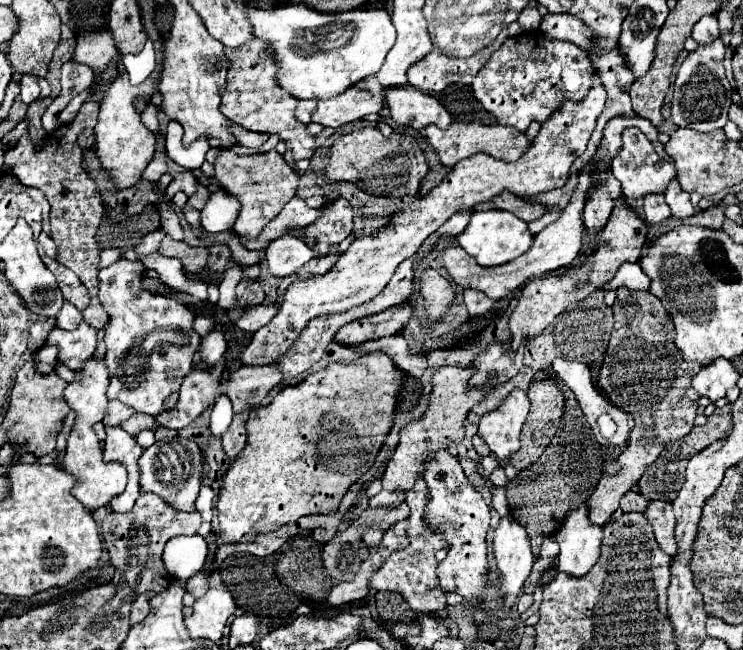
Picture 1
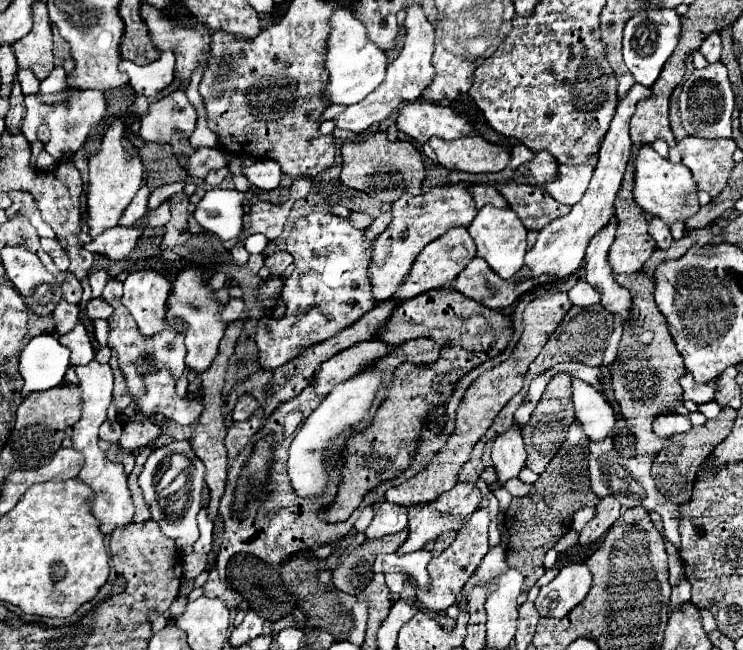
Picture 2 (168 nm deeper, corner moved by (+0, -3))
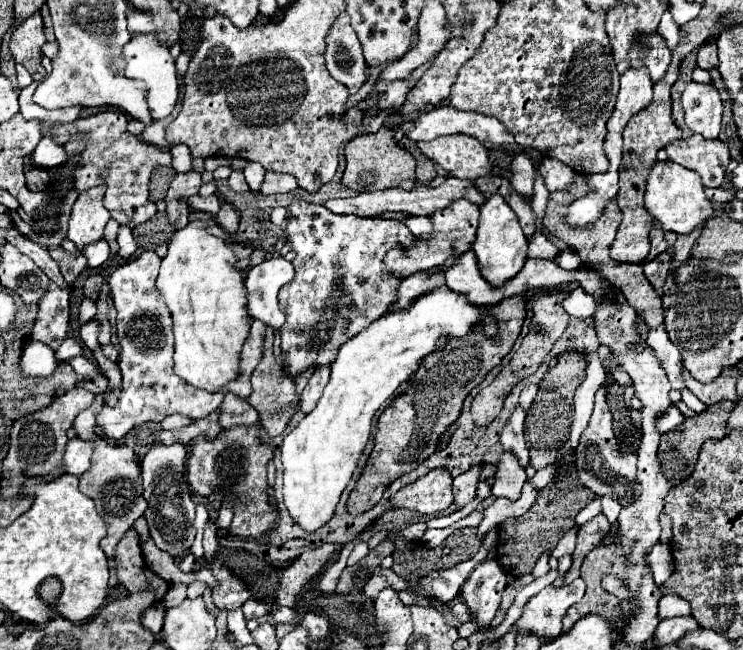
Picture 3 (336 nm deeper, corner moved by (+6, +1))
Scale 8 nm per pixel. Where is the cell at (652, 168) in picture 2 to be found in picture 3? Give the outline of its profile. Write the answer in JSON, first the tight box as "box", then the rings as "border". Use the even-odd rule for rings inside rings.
{"box":[644,160,714,234],"border":[[[666,160],[666,162],[656,162],[650,168],[646,182],[648,182],[646,196],[644,196],[646,210],[660,222],[660,226],[664,230],[670,230],[676,234],[688,234],[698,224],[702,224],[714,216],[712,204],[704,196],[704,186],[702,186],[702,180],[696,172],[684,168],[676,162]]]}

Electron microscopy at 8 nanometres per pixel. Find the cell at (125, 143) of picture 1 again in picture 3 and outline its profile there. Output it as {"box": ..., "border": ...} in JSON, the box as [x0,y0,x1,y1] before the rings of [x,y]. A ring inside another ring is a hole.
{"box":[68,186,110,250],"border":[[[102,186],[84,190],[72,206],[68,238],[82,250],[86,244],[98,242],[104,234],[104,226],[110,220],[110,212],[104,208]]]}

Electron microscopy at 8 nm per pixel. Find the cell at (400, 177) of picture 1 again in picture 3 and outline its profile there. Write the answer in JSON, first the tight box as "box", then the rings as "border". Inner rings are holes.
{"box":[342,128,416,192],"border":[[[382,128],[376,134],[360,134],[352,138],[346,144],[344,154],[346,154],[346,170],[342,176],[342,184],[346,188],[352,188],[356,192],[376,192],[376,190],[386,190],[386,188],[412,190],[416,186],[414,156],[406,148],[398,146],[392,134]]]}

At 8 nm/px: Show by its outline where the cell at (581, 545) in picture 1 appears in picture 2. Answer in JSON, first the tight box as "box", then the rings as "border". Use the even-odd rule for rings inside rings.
{"box":[534,564,592,618],"border":[[[566,564],[550,584],[540,588],[534,606],[540,616],[564,618],[584,600],[590,584],[592,576],[588,574],[586,564]]]}

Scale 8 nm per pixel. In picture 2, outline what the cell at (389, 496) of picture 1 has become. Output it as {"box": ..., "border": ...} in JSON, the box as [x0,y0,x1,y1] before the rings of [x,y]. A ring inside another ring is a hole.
{"box":[364,502,408,540],"border":[[[382,502],[378,506],[378,512],[372,520],[372,524],[368,526],[368,530],[364,532],[366,540],[378,540],[382,536],[400,532],[408,528],[408,516],[406,516],[406,506],[396,506],[390,502]]]}

